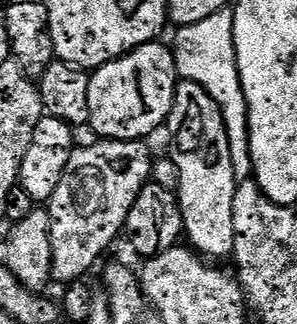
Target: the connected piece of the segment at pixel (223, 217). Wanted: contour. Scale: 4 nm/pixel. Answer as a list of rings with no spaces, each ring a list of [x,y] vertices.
[[[182,80],[178,87],[174,89],[174,105],[170,111],[170,119],[168,121],[168,129],[170,128],[170,151],[168,156],[174,160],[178,171],[180,172],[180,184],[176,191],[178,198],[178,205],[182,207],[182,227],[184,229],[185,239],[188,241],[189,247],[193,251],[201,254],[206,258],[214,258],[210,256],[226,256],[229,257],[234,250],[234,219],[232,218],[232,198],[235,190],[238,189],[239,181],[234,180],[234,156],[236,156],[235,149],[231,148],[228,142],[228,134],[226,133],[226,123],[222,117],[222,112],[218,108],[217,102],[212,99],[206,91],[196,82],[191,80]]]

